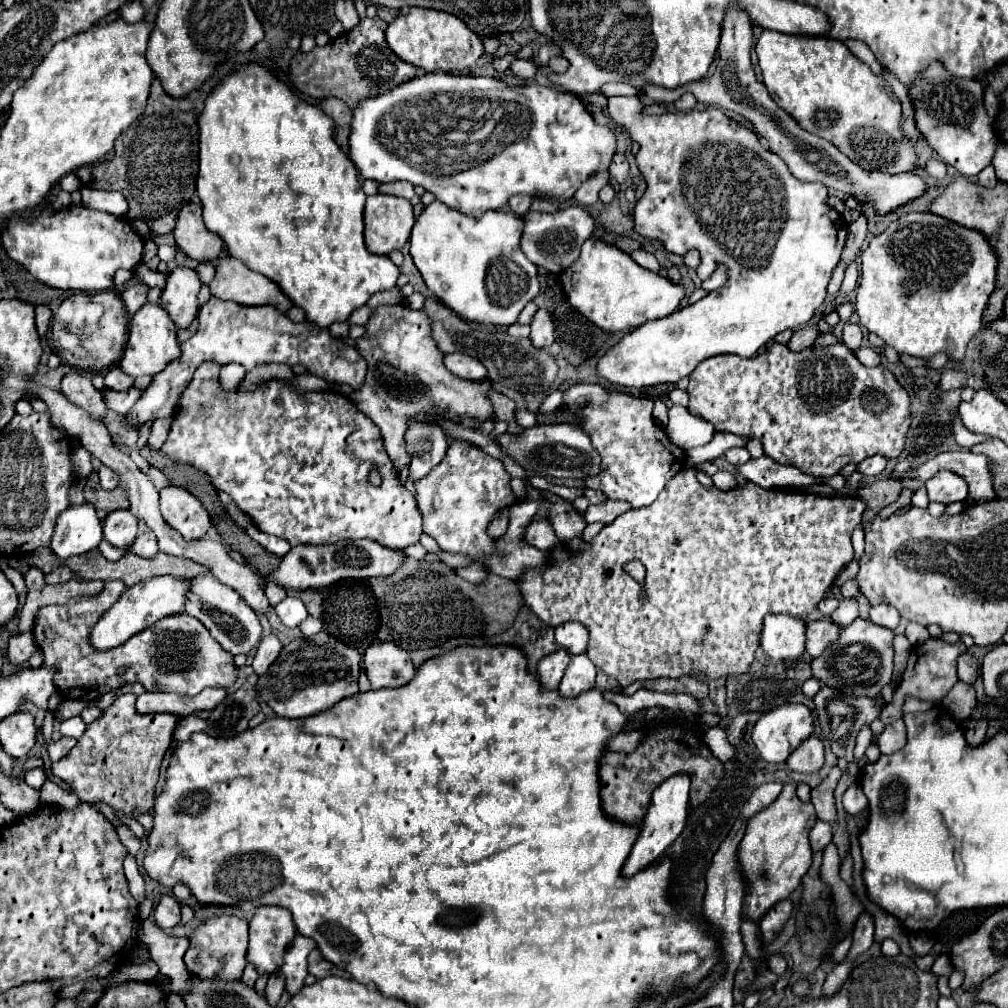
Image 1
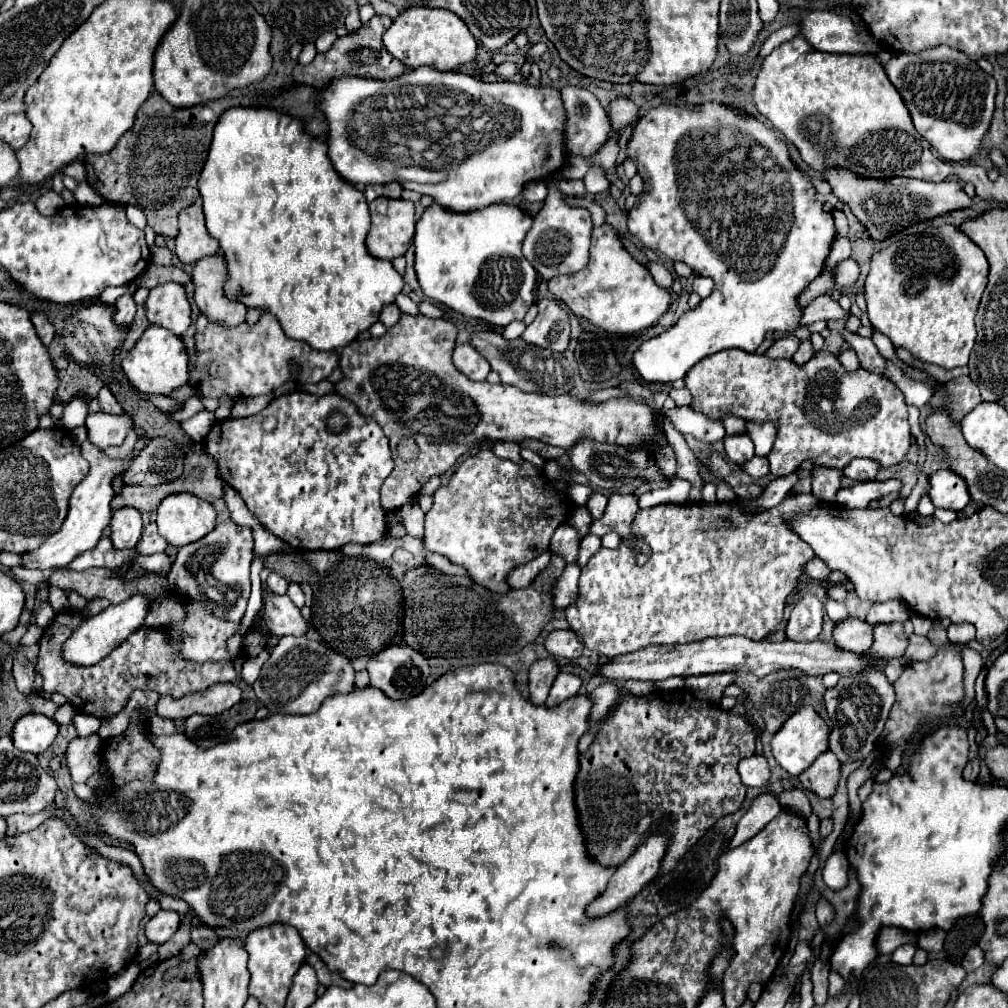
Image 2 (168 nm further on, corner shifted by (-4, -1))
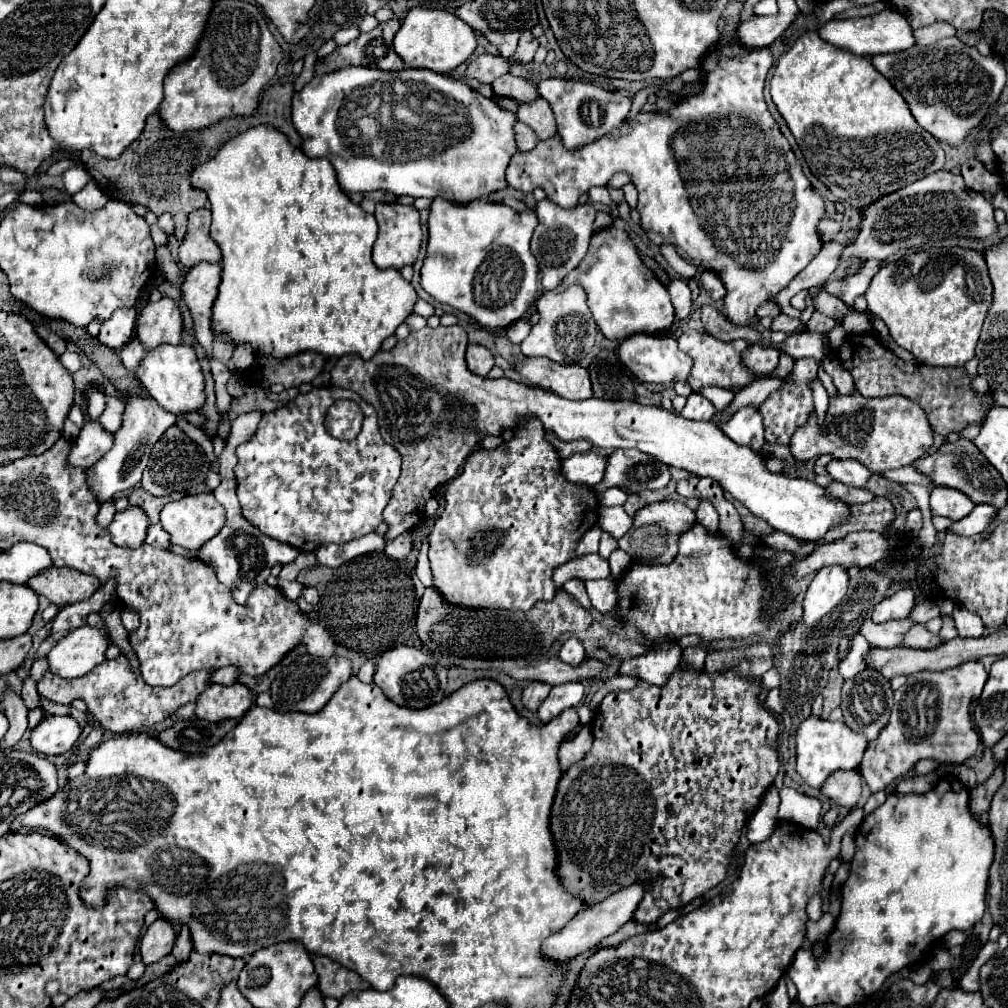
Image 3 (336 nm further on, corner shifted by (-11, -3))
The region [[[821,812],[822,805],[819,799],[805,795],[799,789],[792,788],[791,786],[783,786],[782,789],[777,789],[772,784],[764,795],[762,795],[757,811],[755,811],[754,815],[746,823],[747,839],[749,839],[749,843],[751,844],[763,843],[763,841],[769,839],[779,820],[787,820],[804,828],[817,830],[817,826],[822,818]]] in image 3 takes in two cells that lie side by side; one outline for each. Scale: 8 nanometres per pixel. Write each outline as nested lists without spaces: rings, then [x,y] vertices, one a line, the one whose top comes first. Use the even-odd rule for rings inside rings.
[[[772,784],[764,795],[762,795],[757,811],[755,811],[754,815],[746,823],[745,829],[749,843],[763,843],[763,841],[769,839],[776,824],[779,822],[779,807],[779,792],[777,787],[774,787]]]
[[[783,786],[782,789],[778,789],[778,792],[779,820],[787,820],[807,829],[817,830],[822,818],[822,805],[819,799],[805,795],[791,786]]]

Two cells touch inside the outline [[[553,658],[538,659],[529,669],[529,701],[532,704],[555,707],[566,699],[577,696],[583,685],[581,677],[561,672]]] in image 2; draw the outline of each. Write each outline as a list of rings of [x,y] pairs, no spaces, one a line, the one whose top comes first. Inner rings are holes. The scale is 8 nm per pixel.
[[[552,657],[538,659],[529,669],[527,683],[530,690],[529,701],[534,705],[544,705],[552,684],[554,684],[558,673],[561,672],[554,662]]]
[[[560,672],[556,677],[552,688],[550,688],[548,697],[544,702],[546,707],[555,707],[559,703],[563,703],[566,699],[577,696],[579,689],[583,685],[581,677],[573,673]]]

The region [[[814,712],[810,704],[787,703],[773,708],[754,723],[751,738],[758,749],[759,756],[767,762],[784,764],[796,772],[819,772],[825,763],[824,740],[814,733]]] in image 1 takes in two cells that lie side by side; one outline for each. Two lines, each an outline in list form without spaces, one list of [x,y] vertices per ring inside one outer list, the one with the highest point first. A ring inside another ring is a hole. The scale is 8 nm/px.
[[[787,703],[773,708],[754,723],[751,738],[758,749],[759,756],[767,762],[784,764],[795,748],[814,733],[814,712],[810,704]]]
[[[816,735],[808,736],[808,739],[804,739],[800,747],[795,748],[795,751],[788,756],[784,763],[785,767],[796,772],[819,772],[825,763],[825,746],[823,744],[824,740]]]

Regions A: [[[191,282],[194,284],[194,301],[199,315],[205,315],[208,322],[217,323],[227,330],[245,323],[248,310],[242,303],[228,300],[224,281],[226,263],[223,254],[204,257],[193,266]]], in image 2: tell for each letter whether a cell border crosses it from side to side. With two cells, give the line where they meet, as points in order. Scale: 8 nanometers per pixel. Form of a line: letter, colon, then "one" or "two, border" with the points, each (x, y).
A: one

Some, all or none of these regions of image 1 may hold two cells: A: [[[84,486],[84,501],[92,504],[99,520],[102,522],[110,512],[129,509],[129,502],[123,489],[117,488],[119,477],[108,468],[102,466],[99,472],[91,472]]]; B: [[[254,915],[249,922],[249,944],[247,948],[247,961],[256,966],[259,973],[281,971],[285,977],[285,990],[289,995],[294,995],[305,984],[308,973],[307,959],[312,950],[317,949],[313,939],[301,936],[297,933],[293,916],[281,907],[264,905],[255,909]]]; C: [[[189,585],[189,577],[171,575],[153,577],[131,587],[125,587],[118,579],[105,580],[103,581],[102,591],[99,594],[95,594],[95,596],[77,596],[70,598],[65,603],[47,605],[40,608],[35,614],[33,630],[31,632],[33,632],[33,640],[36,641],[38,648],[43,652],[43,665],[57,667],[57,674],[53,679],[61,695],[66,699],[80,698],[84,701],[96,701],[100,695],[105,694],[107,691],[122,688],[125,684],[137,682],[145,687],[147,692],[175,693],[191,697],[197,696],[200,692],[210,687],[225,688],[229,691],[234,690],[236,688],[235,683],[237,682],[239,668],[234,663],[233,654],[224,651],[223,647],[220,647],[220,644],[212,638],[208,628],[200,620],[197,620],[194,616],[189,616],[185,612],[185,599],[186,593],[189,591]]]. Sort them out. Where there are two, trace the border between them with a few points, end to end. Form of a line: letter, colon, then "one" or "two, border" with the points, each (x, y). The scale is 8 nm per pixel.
A: two, border (97, 472), (99, 485), (103, 489), (109, 490), (116, 487)
B: two, border (296, 932), (282, 956), (279, 970)
C: two, border (127, 587), (91, 629), (89, 641), (93, 647), (114, 647), (157, 619), (184, 611)

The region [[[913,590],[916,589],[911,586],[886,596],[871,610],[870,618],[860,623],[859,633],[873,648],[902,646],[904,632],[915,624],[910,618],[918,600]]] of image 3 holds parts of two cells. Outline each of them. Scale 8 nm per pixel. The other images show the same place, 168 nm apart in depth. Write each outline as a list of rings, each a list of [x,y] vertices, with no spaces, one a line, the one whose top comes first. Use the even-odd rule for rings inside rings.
[[[911,586],[883,598],[871,610],[870,619],[874,622],[887,622],[910,618],[910,613],[918,600],[918,597],[915,598],[913,590],[916,589]]]
[[[867,618],[860,623],[858,631],[873,648],[893,648],[902,646],[904,632],[914,624],[911,618],[887,622],[874,622]]]

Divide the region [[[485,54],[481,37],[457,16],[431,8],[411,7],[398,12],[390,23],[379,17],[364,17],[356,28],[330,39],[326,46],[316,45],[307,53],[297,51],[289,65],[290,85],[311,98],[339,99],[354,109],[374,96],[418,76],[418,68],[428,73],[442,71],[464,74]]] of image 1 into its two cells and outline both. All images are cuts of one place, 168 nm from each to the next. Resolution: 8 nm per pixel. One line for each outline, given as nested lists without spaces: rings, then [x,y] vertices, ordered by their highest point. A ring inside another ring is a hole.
[[[411,7],[398,12],[385,30],[385,39],[392,52],[404,62],[428,73],[442,71],[464,74],[485,54],[481,37],[477,36],[457,16],[431,8]]]
[[[364,17],[356,28],[330,39],[326,46],[316,45],[307,53],[297,51],[291,58],[288,82],[299,94],[319,99],[337,98],[354,111],[363,100],[385,94],[416,78],[417,66],[400,60],[386,43],[388,25],[379,17]]]

